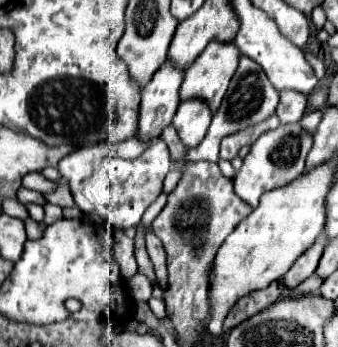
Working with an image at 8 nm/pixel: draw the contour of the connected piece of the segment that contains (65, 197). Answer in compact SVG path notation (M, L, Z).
M59 185L59 189L53 191L53 193L49 193L49 195L45 195L45 199L47 199L47 203L59 205L59 207L63 207L63 209L65 209L65 207L75 207L75 201L73 201L71 191L69 191L67 185Z

